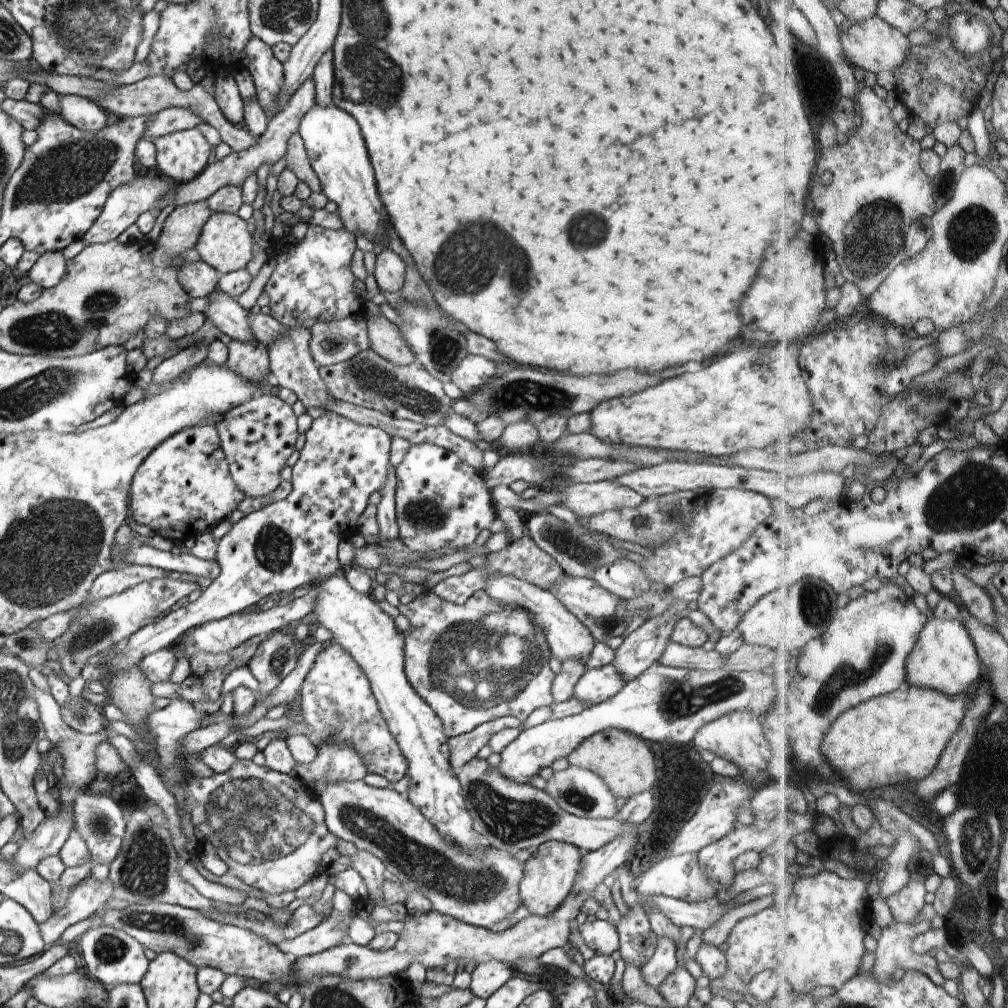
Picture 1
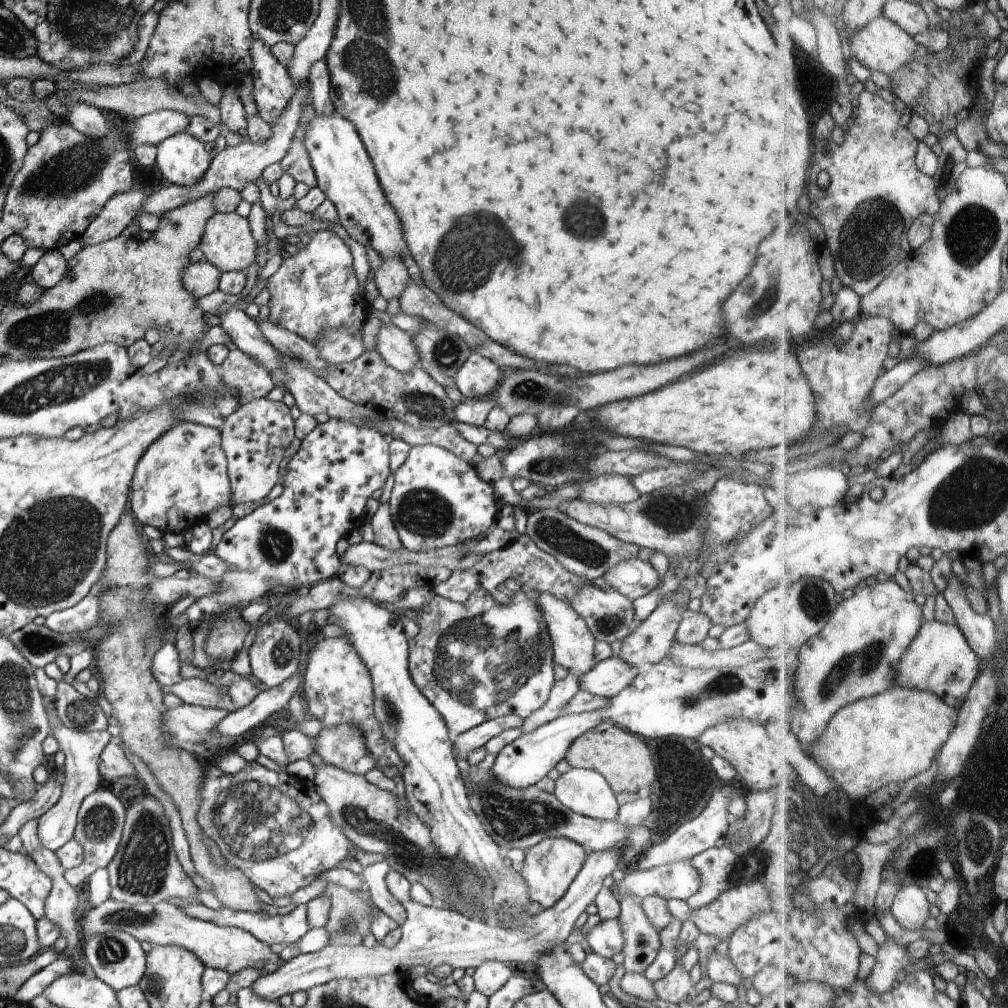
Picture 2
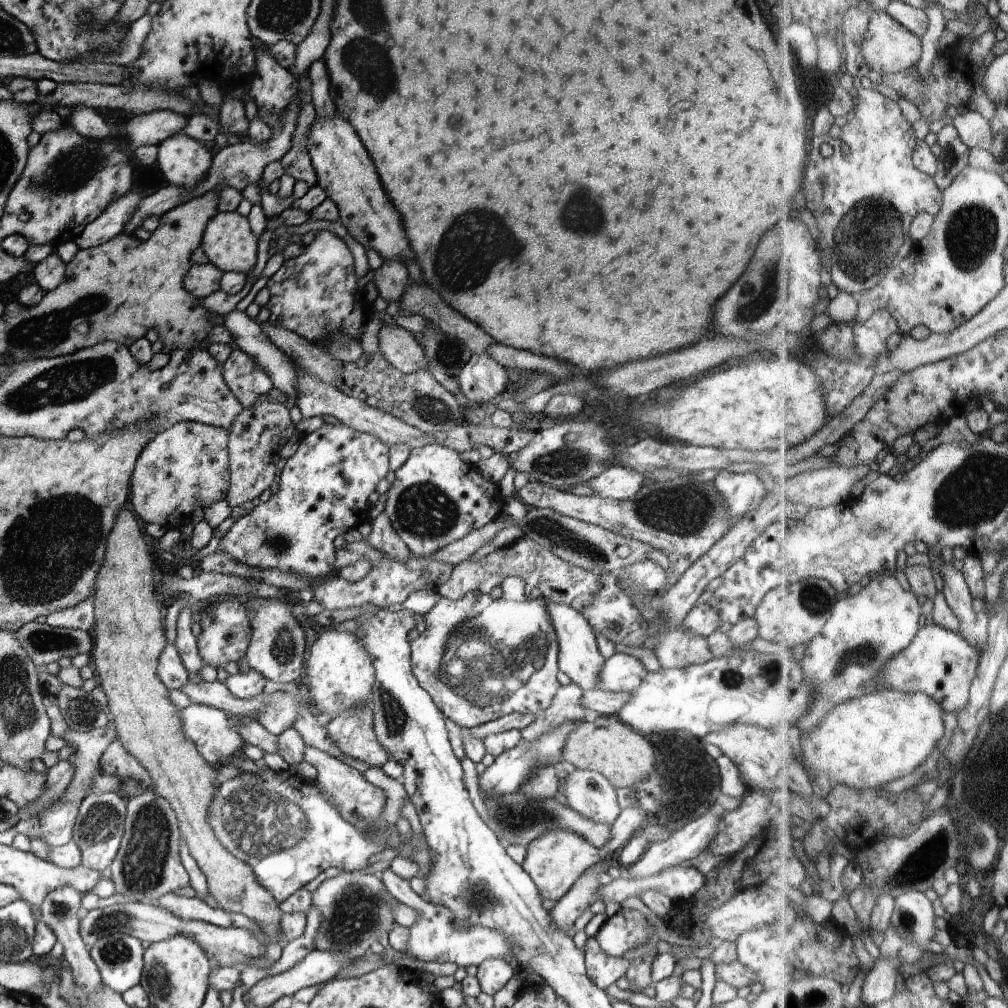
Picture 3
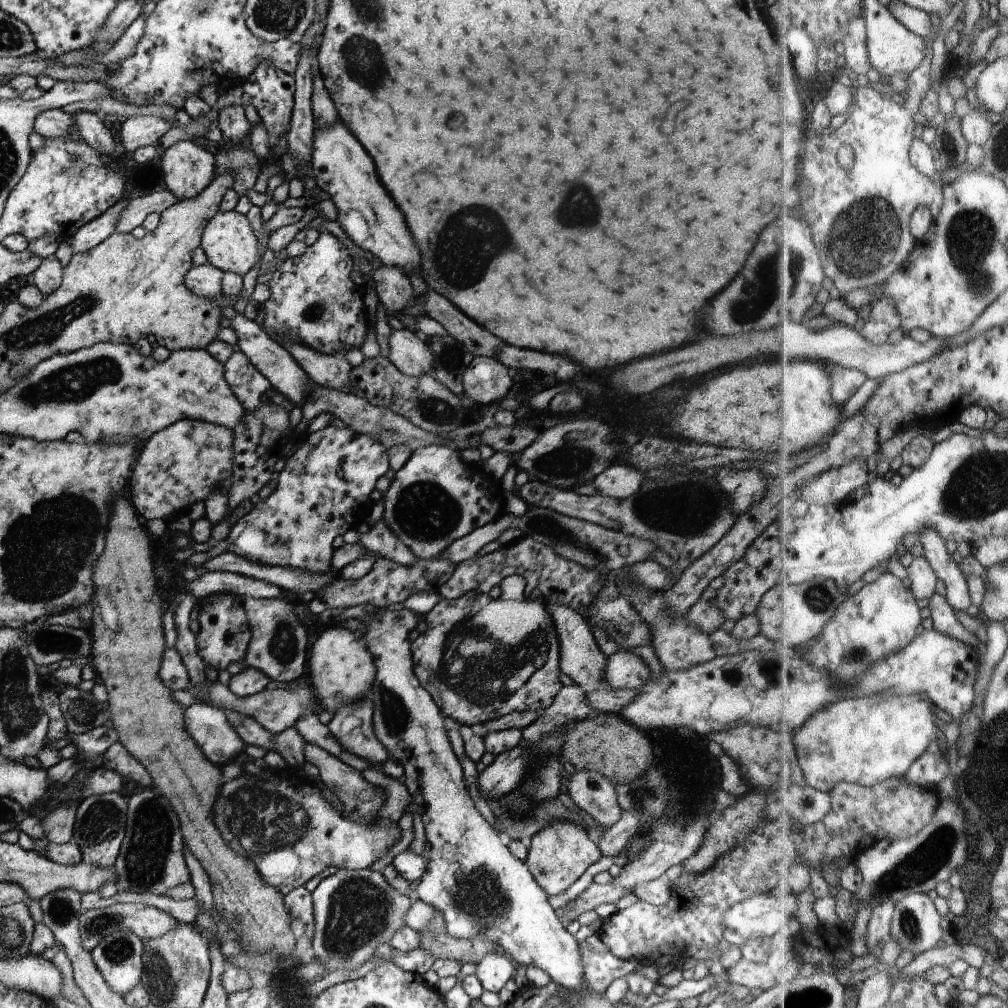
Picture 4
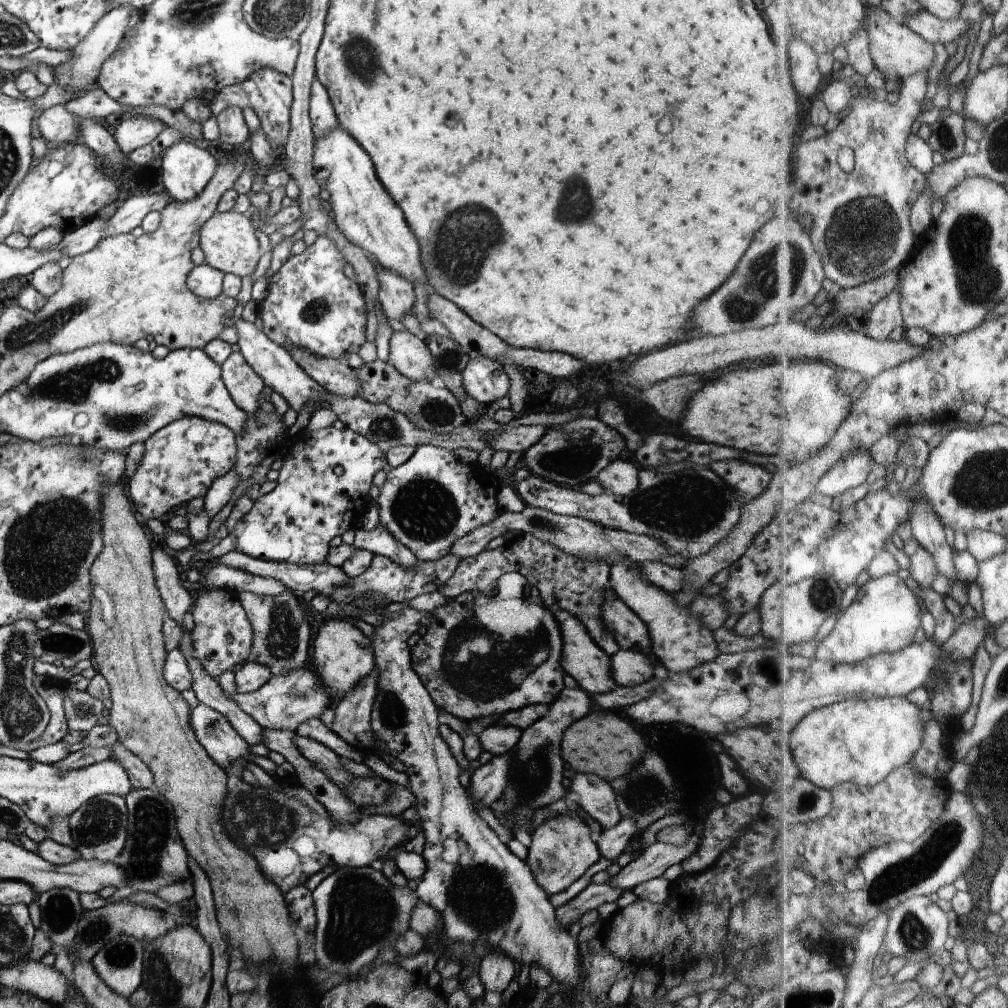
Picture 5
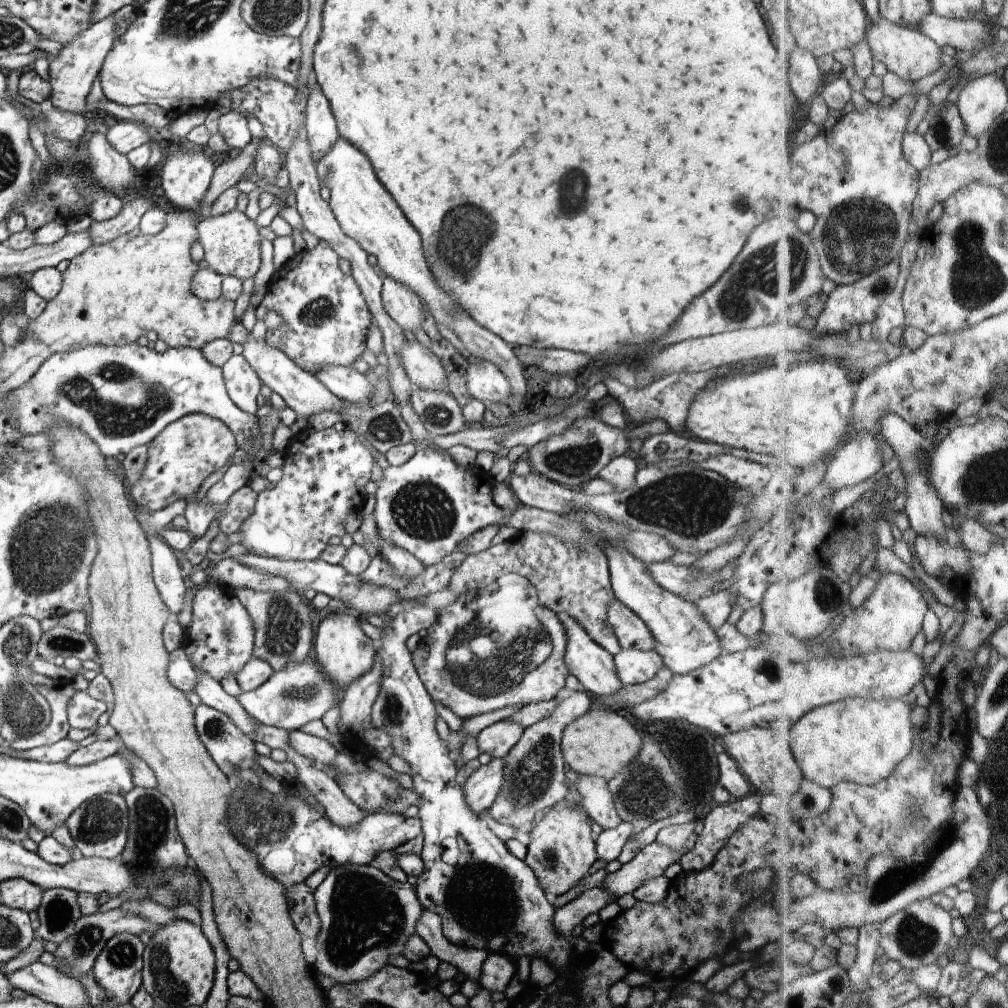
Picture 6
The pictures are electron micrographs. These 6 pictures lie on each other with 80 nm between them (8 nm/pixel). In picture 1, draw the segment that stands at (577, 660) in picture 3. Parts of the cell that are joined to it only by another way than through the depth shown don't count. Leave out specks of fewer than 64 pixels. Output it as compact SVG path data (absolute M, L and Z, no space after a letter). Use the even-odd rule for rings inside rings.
M513 576L489 577L484 590L493 599L500 602L502 607L522 606L534 614L536 616L534 623L539 624L540 628L543 628L551 654L558 658L558 660L563 663L568 659L576 659L582 661L585 666L591 650L596 644L596 640L589 631L589 628L573 612L570 612L562 604L562 601L556 598L556 595Z

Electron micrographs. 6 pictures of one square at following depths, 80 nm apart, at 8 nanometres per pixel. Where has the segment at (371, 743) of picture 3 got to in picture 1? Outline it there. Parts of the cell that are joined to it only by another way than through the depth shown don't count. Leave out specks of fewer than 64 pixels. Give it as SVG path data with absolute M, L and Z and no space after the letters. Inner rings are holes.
M322 743L316 758L307 765L296 764L294 774L305 782L316 779L327 781L355 781L367 775L367 768L356 749L342 743Z

